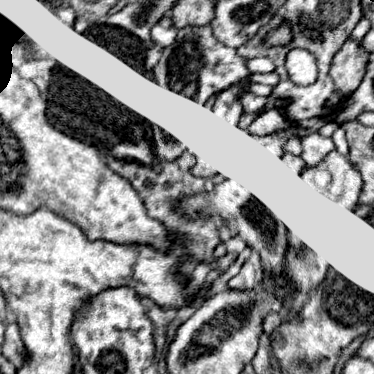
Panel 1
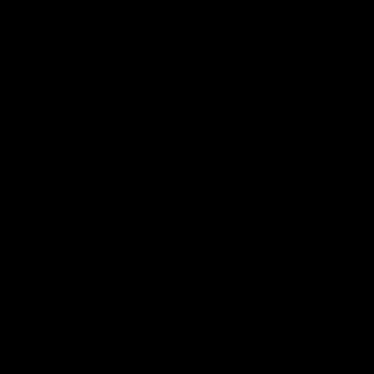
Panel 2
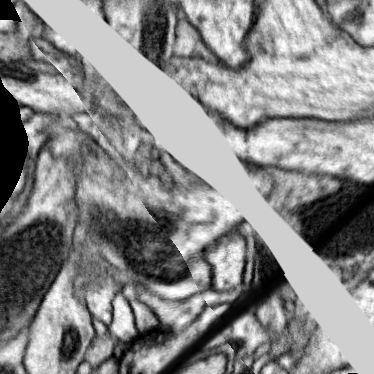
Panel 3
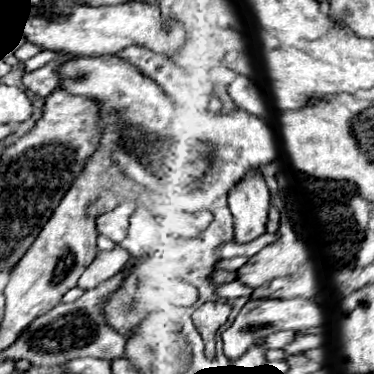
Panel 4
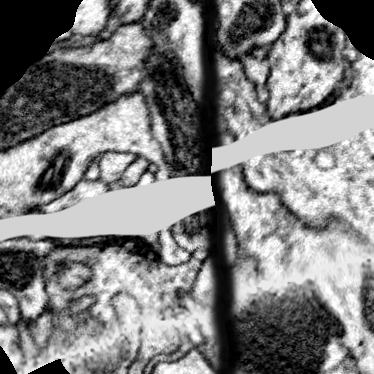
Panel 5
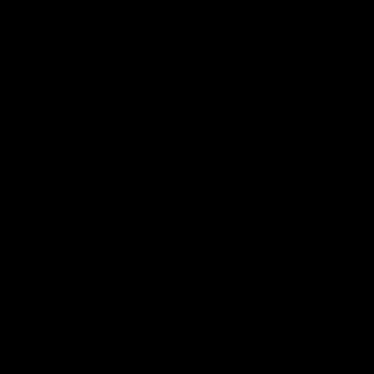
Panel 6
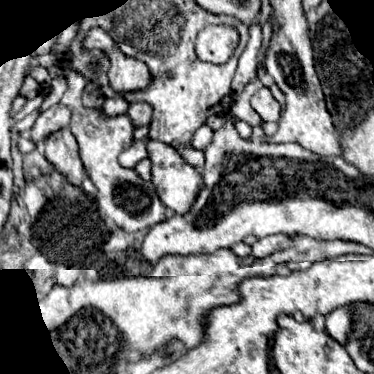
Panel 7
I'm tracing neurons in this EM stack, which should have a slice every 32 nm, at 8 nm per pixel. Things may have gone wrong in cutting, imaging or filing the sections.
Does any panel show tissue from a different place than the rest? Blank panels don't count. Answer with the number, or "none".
none

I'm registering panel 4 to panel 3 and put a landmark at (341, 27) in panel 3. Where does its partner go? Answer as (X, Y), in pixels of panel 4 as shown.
(342, 18)

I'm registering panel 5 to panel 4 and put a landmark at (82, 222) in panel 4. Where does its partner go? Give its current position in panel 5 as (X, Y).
(87, 146)

